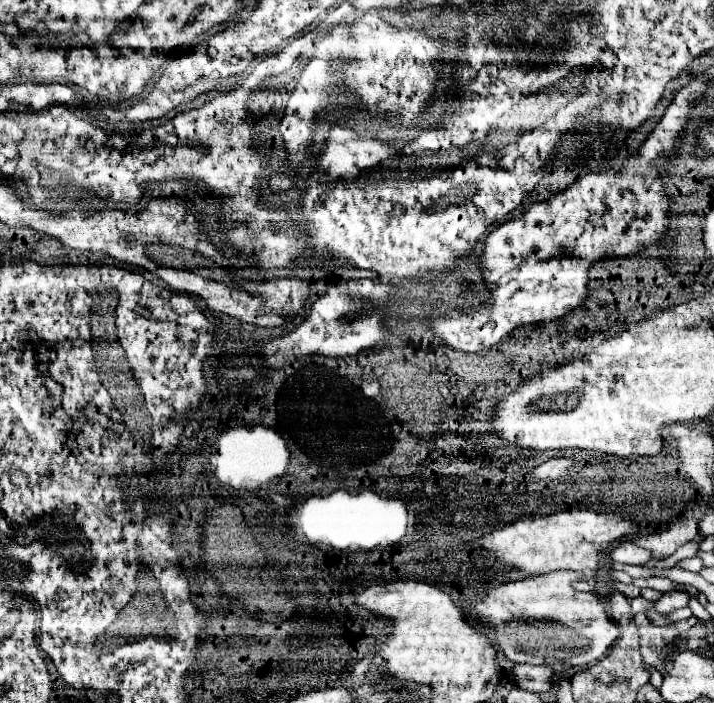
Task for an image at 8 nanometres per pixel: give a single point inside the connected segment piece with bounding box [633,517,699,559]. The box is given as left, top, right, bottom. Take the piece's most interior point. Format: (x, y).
(663, 543)

